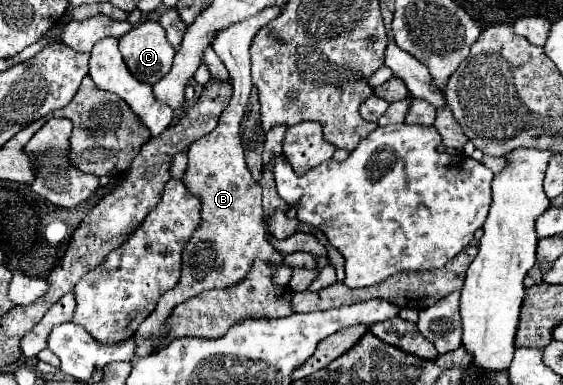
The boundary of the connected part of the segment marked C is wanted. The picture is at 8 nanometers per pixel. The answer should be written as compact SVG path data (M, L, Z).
M145 21L133 27L119 39L119 49L133 77L147 85L161 81L175 57L175 49L165 39L165 31L157 21Z

